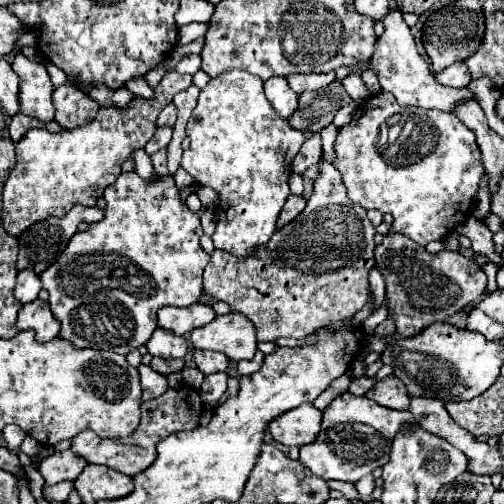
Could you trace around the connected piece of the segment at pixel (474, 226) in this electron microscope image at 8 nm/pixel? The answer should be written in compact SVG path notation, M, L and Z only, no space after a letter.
M469 217L465 223L457 225L457 233L465 235L471 239L471 249L475 251L475 255L483 255L493 263L501 263L501 255L495 251L495 243L493 243L493 233L489 231L489 227L485 223L481 223L475 217Z

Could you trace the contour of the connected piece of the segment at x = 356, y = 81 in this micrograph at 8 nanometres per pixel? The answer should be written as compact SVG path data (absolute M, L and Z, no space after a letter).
M351 73L351 75L347 75L347 77L341 81L341 85L345 87L345 91L347 91L355 101L367 97L367 89L365 89L365 85L363 85L359 73Z

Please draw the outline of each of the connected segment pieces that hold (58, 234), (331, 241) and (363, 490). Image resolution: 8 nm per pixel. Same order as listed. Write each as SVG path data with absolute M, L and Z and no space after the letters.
M75 205L69 213L63 217L49 217L43 219L29 229L25 229L19 237L19 259L17 259L17 269L33 269L37 275L41 275L51 263L57 261L57 257L63 253L67 247L71 235L77 231L77 225L83 221L99 221L103 217L103 211L99 207L85 207L85 205Z
M323 163L321 175L315 179L313 195L309 197L303 213L299 213L283 229L275 231L265 247L257 247L255 255L245 257L229 255L221 249L213 251L211 261L203 273L203 291L215 301L229 303L233 311L239 311L249 321L253 321L257 329L257 341L277 341L279 337L301 339L333 321L351 319L367 305L371 297L369 271L375 267L373 237L375 227L367 219L365 209L347 197L339 171L331 163Z
M368 474L359 479L354 485L361 495L370 496L375 488L375 479L372 474Z

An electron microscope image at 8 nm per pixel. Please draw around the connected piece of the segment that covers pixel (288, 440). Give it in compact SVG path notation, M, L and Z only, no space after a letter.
M299 405L285 415L279 415L269 423L269 433L275 441L291 447L291 445L307 445L313 443L319 433L321 411L313 405Z

